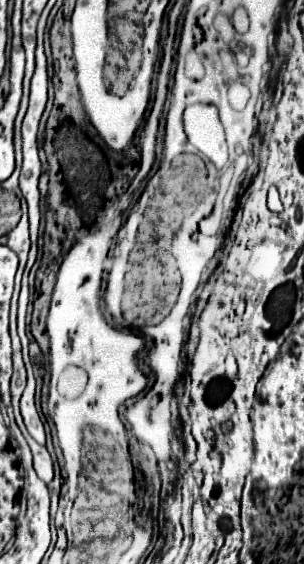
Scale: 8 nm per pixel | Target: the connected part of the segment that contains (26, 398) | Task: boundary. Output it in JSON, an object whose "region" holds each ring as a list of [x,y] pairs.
{"region":[[[29,368],[27,370],[27,388],[21,396],[21,414],[23,414],[23,420],[25,420],[25,426],[29,430],[29,434],[39,442],[39,444],[45,444],[45,430],[43,430],[43,422],[37,414],[37,408],[35,408],[35,376],[33,376],[33,370]]]}

